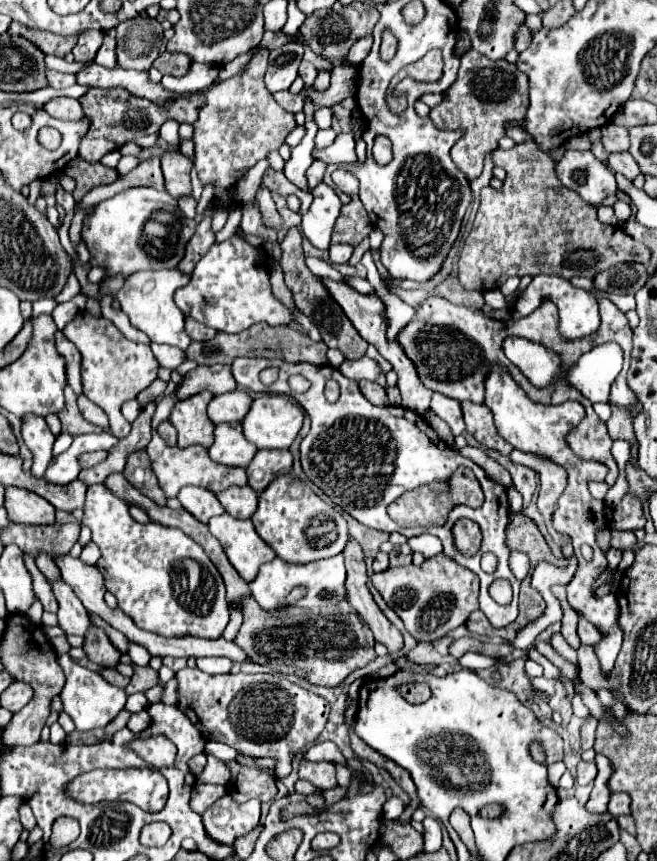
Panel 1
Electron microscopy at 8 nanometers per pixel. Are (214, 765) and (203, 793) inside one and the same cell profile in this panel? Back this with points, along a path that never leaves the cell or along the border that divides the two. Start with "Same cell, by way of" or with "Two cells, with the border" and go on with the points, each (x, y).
Two cells, with the border (197, 783), (227, 785)

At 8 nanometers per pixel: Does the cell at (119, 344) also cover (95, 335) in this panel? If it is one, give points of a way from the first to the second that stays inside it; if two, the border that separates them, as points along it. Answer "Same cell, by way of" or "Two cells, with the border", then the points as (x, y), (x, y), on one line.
Same cell, by way of (107, 344)

